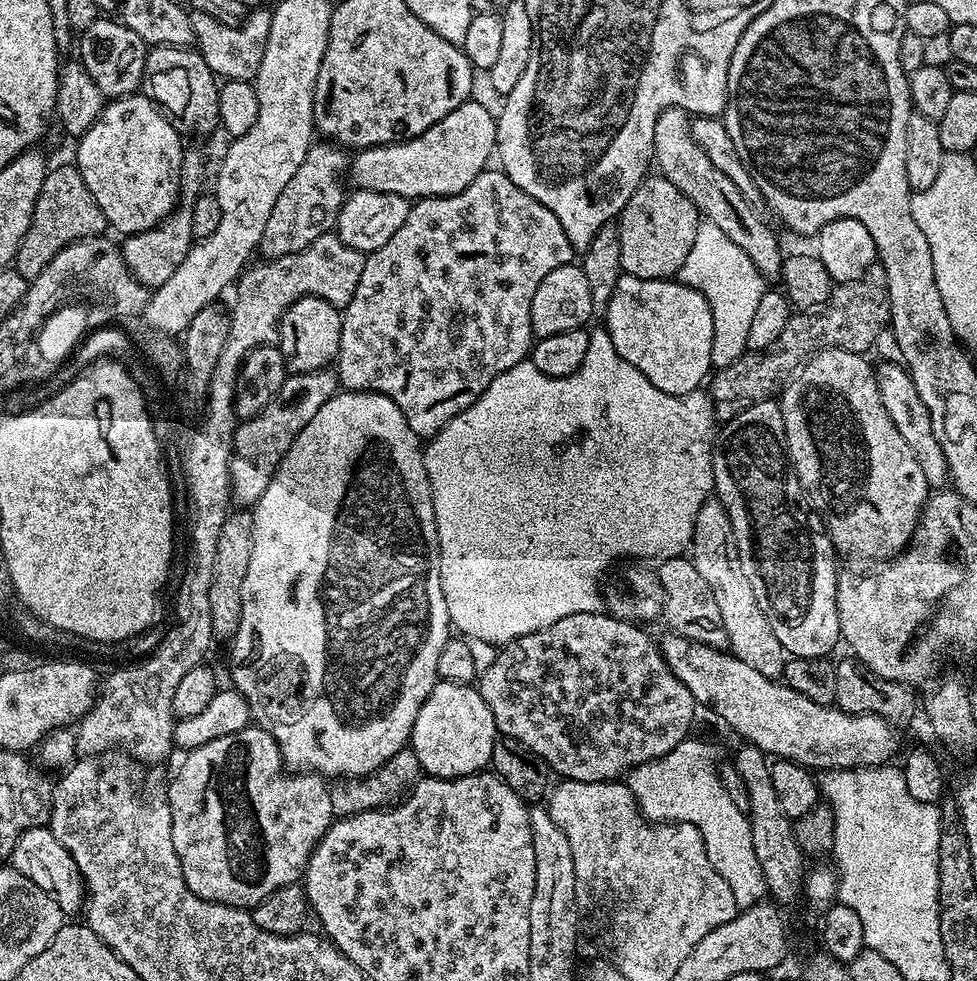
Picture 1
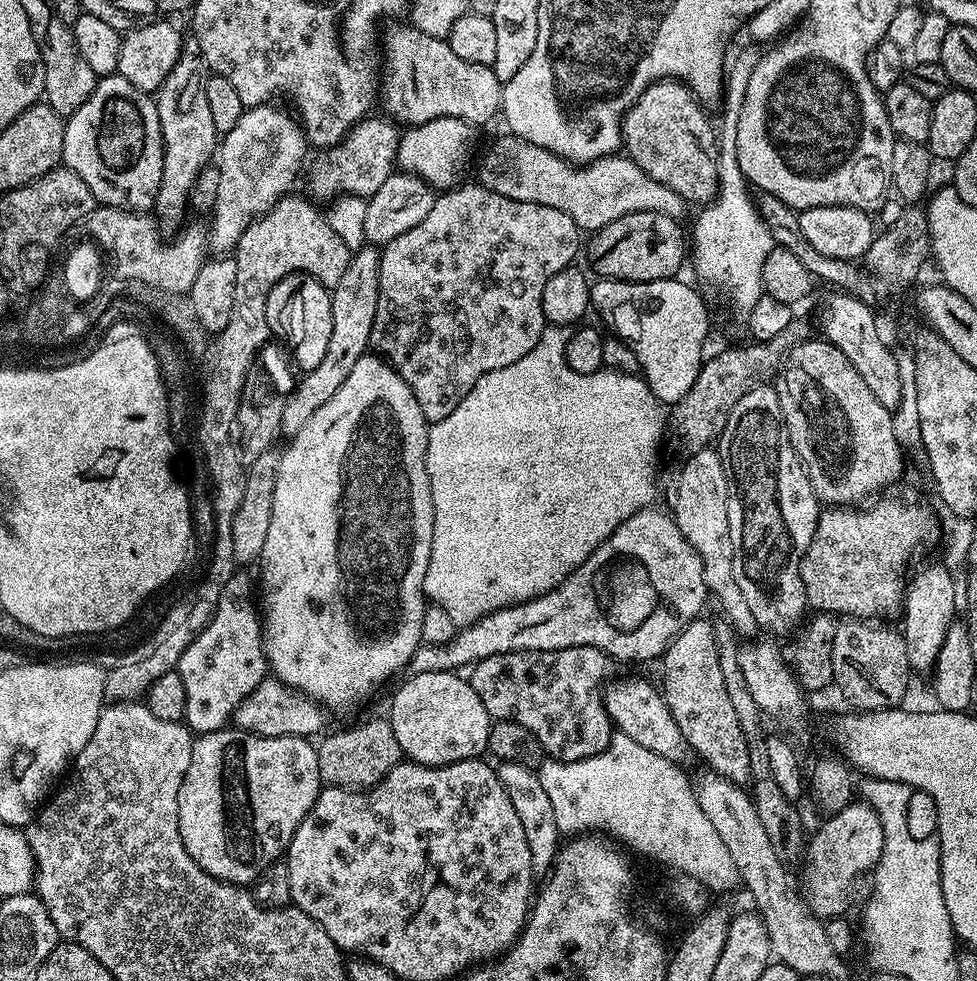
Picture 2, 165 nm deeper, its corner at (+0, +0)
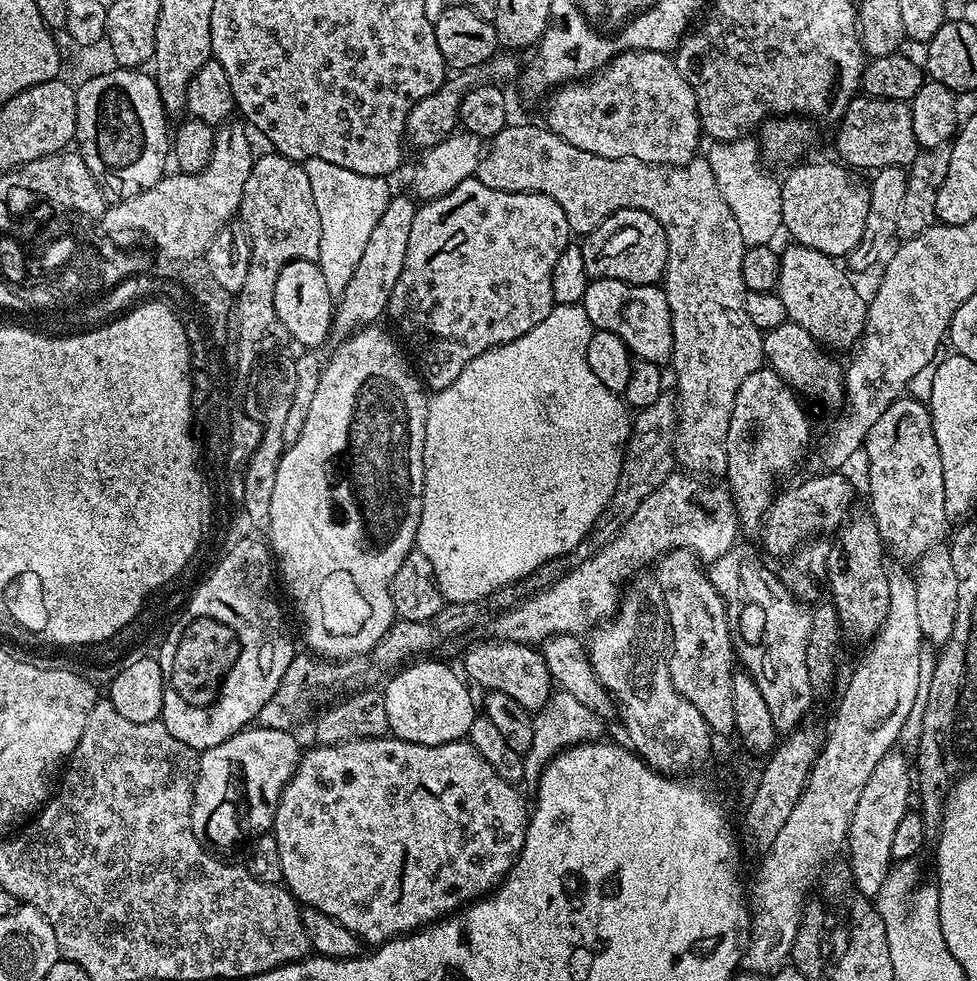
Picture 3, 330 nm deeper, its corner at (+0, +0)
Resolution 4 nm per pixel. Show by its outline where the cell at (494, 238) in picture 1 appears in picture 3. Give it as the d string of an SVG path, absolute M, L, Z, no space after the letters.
M474 178L458 182L458 186L454 186L454 190L450 190L446 195L421 203L417 207L414 226L410 226L410 242L406 242L406 262L402 262L402 274L398 274L398 282L394 282L386 316L396 323L395 331L397 333L400 331L404 335L403 343L406 348L408 343L407 351L414 361L415 371L427 387L429 384L432 390L439 390L450 386L450 382L454 382L454 378L458 378L458 374L462 374L462 370L466 370L466 366L474 362L474 358L478 358L483 352L489 352L491 348L509 344L522 334L530 334L530 330L534 330L534 326L538 326L538 322L542 322L542 318L550 314L554 307L552 298L554 262L558 262L558 258L569 248L568 236L572 235L572 228L566 222L566 214L562 214L562 206L558 206L554 198L537 192L490 190L490 186L482 186L482 182Z

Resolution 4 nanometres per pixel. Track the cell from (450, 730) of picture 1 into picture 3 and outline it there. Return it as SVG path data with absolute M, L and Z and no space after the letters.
M432 658L401 667L395 673L397 676L388 685L383 685L388 731L395 739L422 746L442 746L455 740L463 741L478 714L477 705L476 708L472 705L472 696L468 693L469 685L459 671L451 672L446 665L428 659Z

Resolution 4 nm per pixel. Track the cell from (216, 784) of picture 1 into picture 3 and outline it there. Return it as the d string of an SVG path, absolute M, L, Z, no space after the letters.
M249 726L226 738L226 742L218 742L218 746L199 753L192 829L201 846L213 853L225 854L243 840L255 841L271 829L282 790L300 764L302 747L294 737L286 730Z

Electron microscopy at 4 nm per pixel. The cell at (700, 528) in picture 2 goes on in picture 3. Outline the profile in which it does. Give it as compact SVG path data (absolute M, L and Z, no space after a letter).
M512 122L497 136L491 137L489 144L492 145L483 149L474 179L482 182L482 186L490 186L490 190L537 192L554 198L554 202L562 206L562 214L566 214L566 222L576 234L597 228L619 208L646 210L658 218L668 243L668 261L664 267L662 287L666 302L670 302L674 334L670 369L676 375L674 395L679 412L676 462L683 471L700 478L723 477L728 471L724 443L730 430L730 414L734 410L736 395L742 382L760 369L766 357L764 337L754 322L750 322L750 314L746 314L744 305L746 289L742 282L742 258L746 245L742 230L738 230L738 218L734 218L730 206L726 206L726 198L722 198L718 190L718 182L714 182L714 170L710 170L704 158L697 158L688 164L647 164L641 160L602 158L598 154L578 150L578 146L570 146L570 142L546 126L537 124Z

